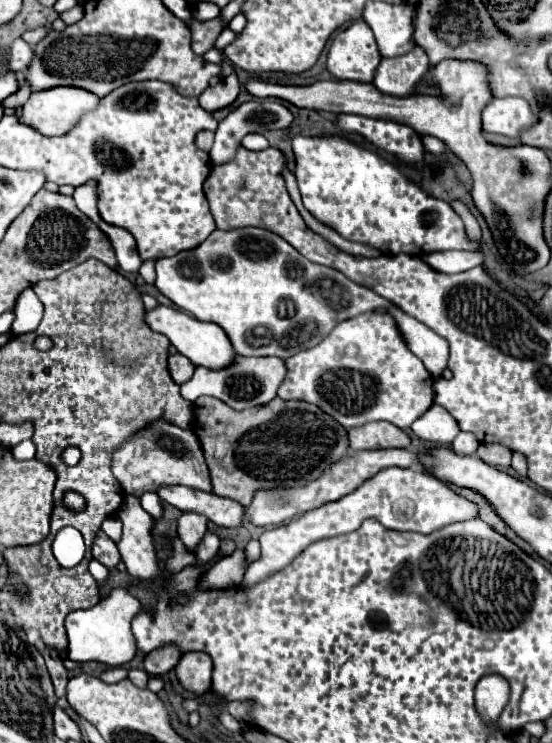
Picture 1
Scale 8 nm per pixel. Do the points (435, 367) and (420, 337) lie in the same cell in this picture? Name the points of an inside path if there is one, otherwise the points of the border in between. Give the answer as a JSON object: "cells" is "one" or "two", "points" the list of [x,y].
{"cells":"one","points":[[439,348]]}

